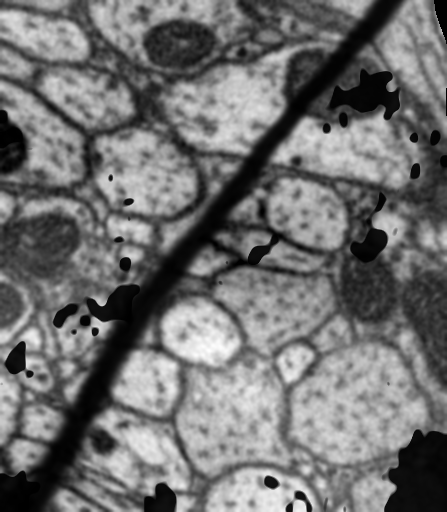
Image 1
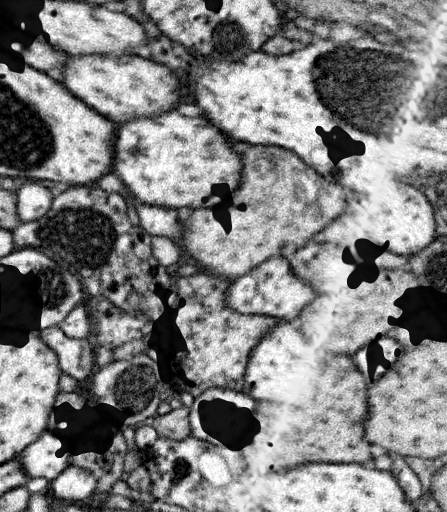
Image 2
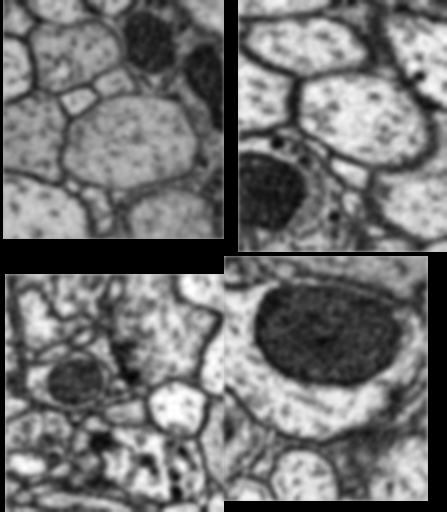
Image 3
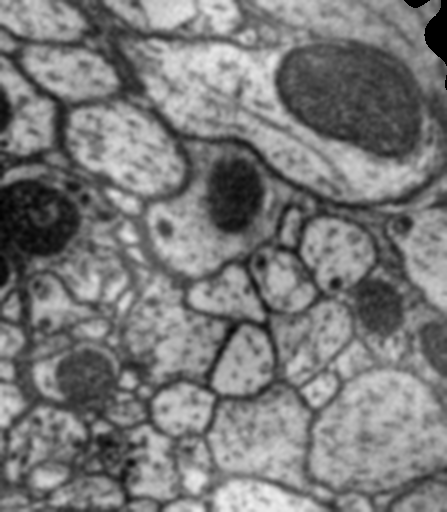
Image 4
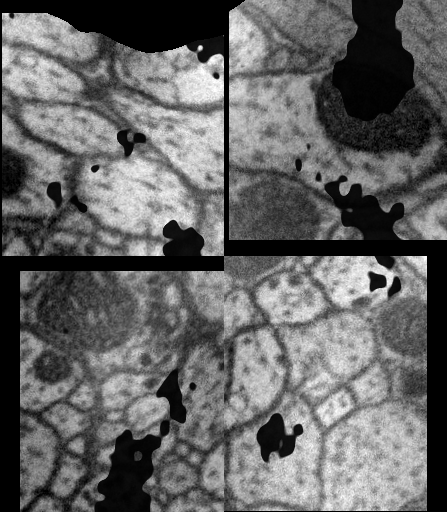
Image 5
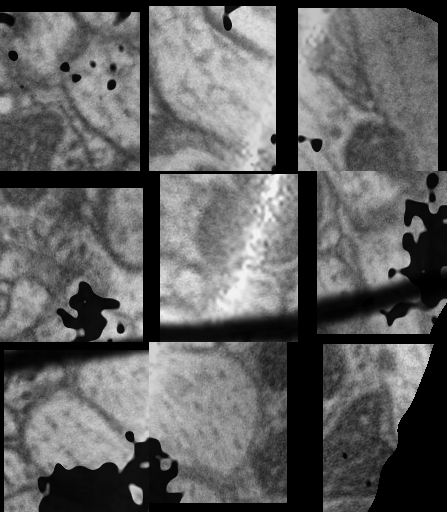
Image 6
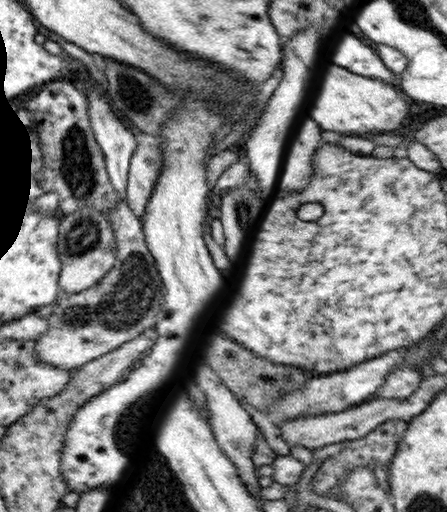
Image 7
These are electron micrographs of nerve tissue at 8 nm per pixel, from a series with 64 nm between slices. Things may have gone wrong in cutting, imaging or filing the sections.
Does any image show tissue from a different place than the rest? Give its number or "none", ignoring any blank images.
7

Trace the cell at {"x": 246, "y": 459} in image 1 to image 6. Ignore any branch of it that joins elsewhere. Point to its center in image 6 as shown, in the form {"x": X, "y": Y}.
{"x": 124, "y": 370}

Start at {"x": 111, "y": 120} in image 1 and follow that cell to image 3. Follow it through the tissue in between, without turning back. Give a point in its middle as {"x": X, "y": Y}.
{"x": 307, "y": 45}

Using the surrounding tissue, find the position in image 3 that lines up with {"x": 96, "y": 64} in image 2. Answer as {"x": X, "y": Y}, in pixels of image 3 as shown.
{"x": 296, "y": 30}

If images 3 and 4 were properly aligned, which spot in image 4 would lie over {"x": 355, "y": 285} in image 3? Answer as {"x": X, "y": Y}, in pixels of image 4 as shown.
{"x": 380, "y": 51}

